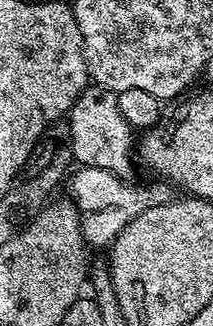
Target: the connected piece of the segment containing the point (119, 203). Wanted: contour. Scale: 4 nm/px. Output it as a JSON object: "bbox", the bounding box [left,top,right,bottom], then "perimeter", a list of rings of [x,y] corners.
{"bbox":[69,166,179,246],"perimeter":[[[82,166],[76,171],[72,174],[73,179],[71,177],[69,181],[69,184],[71,183],[69,195],[81,218],[81,232],[90,246],[110,246],[131,219],[137,218],[151,207],[165,206],[179,197],[178,190],[172,182],[152,182],[153,185],[146,193],[142,193],[139,188],[129,185],[130,182],[117,177],[114,173],[103,171],[102,168]]]}

